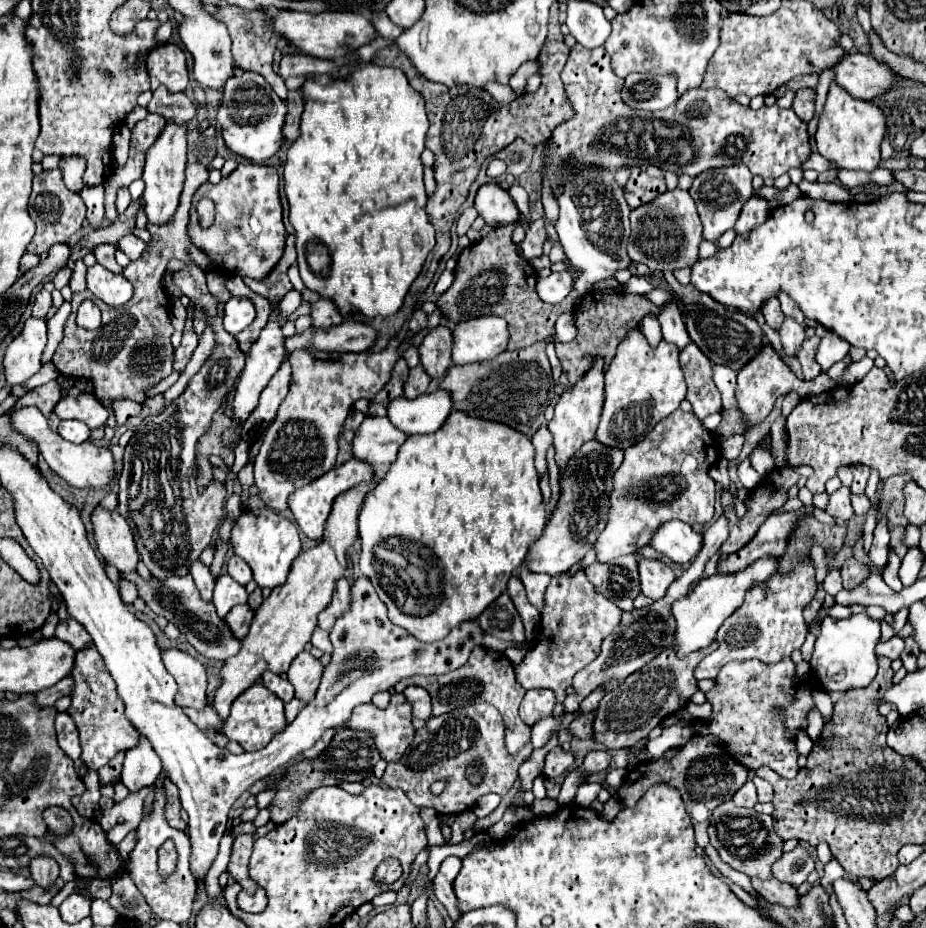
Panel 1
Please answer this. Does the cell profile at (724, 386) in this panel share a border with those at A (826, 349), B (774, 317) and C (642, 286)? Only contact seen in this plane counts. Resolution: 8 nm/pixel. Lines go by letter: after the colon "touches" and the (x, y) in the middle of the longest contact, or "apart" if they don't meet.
A: apart
B: apart
C: apart

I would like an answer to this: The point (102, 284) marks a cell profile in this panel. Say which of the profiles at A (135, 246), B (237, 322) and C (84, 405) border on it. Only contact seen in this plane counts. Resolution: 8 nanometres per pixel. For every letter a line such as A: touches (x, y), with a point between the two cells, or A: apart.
A: apart
B: apart
C: apart

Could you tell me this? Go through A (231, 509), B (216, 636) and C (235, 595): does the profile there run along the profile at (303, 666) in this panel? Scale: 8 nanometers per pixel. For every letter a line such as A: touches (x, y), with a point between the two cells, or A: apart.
A: apart
B: apart
C: apart

